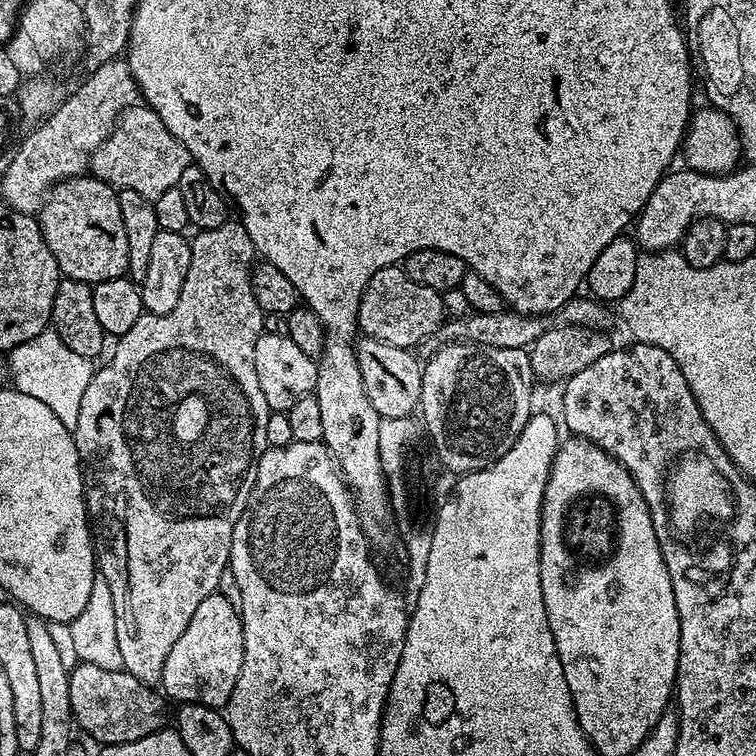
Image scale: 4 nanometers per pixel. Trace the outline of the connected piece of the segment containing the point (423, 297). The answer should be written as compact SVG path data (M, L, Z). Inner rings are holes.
M393 266L378 270L378 274L366 282L362 302L358 302L356 326L367 339L412 350L415 344L416 347L423 345L428 337L434 335L445 319L443 295L430 290L430 286L414 282L414 278L405 274L403 267Z

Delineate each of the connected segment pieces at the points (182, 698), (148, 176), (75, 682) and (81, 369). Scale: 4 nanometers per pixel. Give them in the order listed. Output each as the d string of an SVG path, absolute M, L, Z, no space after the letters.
M222 595L205 598L194 610L194 618L190 618L190 626L182 630L182 638L174 642L170 654L166 657L166 666L162 666L162 678L159 687L169 701L176 700L180 704L201 704L211 708L223 709L227 705L230 694L234 694L234 682L238 682L238 670L242 670L242 622L240 610L235 608Z
M133 106L127 108L116 122L116 129L109 134L106 142L94 150L90 161L91 175L119 190L134 190L142 198L154 201L158 194L177 187L182 178L182 170L190 166L186 146L166 130L166 122L158 118L153 108Z
M77 663L69 671L68 677L75 727L79 731L81 728L90 739L97 740L97 745L138 742L138 738L146 738L165 727L165 697L155 687L138 682L134 674L123 670L102 670L102 666Z
M47 328L29 342L20 343L18 347L12 348L7 357L13 387L45 403L54 414L57 414L67 429L75 429L82 396L96 369L93 361L70 350L53 328Z

